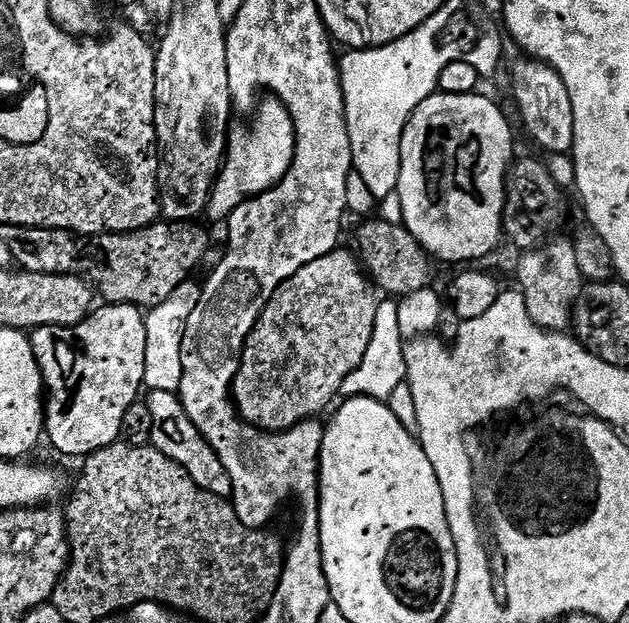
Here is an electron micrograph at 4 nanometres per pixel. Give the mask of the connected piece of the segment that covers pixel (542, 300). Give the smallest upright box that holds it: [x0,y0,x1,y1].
[516,239,586,331]

